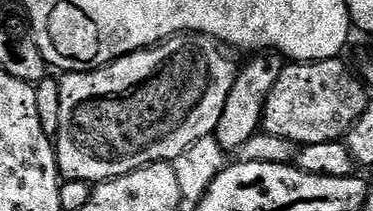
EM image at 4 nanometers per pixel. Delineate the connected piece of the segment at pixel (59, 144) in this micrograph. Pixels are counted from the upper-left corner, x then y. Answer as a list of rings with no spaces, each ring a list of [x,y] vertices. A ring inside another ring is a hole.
[[[176,33],[149,49],[126,53],[99,69],[66,74],[59,81],[61,115],[59,134],[53,139],[60,174],[68,181],[112,181],[158,161],[174,163],[190,145],[212,136],[237,72],[237,65],[226,51],[220,42],[204,33]]]

